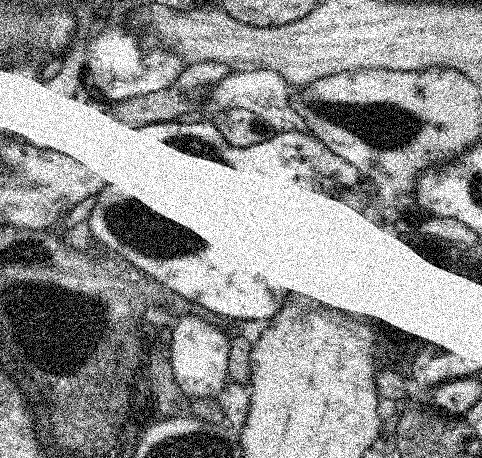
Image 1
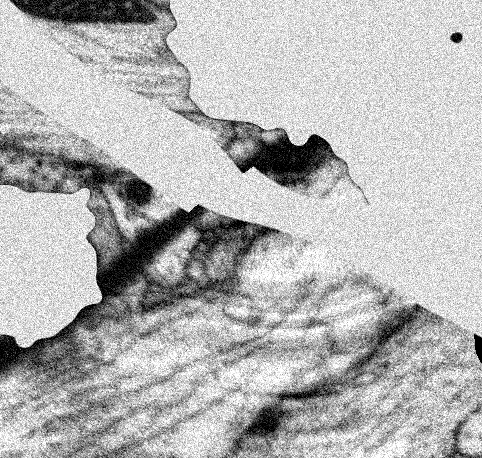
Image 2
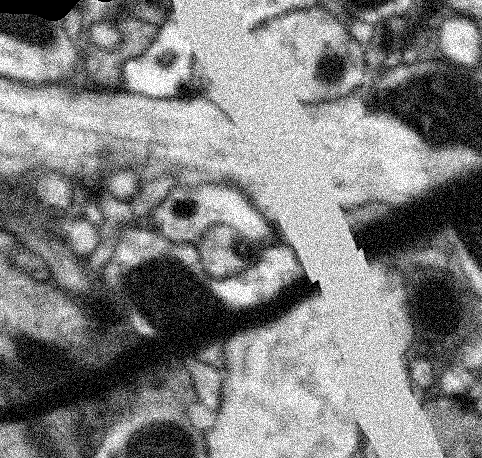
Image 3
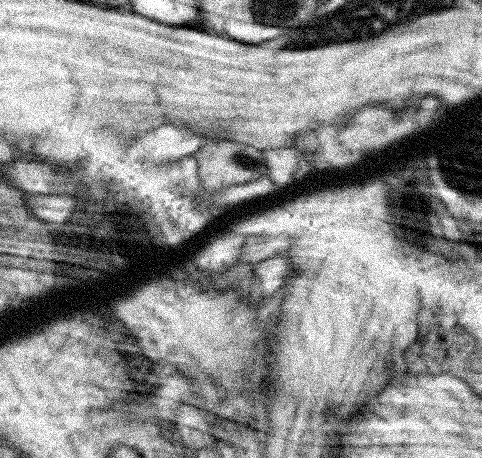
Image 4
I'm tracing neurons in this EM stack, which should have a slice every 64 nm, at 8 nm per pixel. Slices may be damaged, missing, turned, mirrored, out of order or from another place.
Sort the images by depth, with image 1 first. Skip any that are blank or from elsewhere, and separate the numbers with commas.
1, 3, 4, 2

